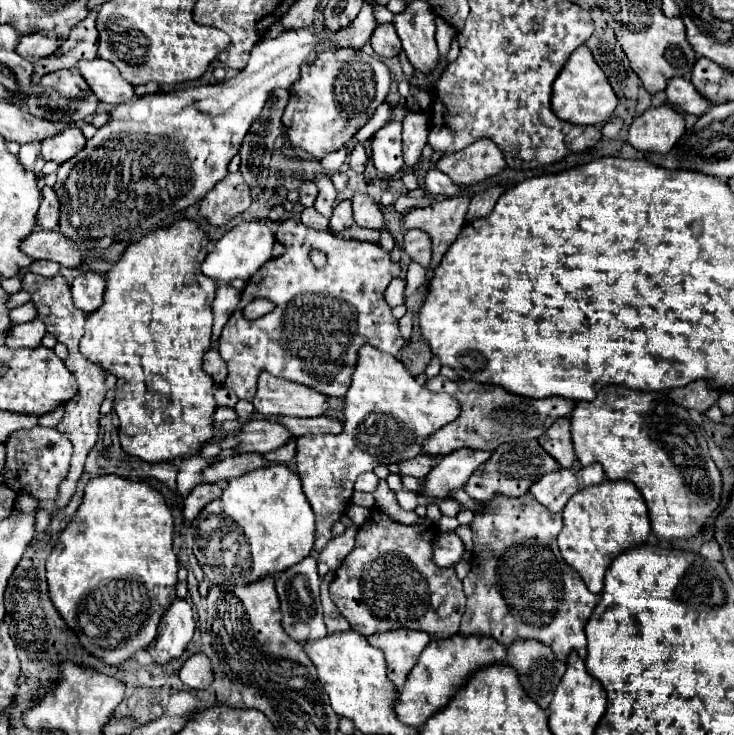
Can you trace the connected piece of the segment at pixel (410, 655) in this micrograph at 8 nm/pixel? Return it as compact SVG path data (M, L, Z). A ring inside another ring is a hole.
M396 630L396 632L380 632L368 636L368 644L380 648L386 656L388 664L388 678L402 688L410 670L418 662L418 656L430 642L426 632L412 632L412 630Z

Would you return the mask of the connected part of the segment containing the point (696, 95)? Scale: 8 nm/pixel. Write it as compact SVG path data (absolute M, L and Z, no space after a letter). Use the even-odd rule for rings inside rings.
M672 78L666 88L666 96L670 102L678 104L686 114L702 116L712 106L696 88L692 88L692 82L686 78Z

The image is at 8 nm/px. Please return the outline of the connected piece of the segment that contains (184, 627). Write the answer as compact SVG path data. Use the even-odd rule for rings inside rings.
M174 600L164 620L160 622L156 640L148 646L148 652L156 664L168 664L184 654L188 642L194 636L192 608L186 600Z

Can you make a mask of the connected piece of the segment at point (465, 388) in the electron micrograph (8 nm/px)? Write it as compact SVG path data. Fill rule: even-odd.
M442 376L428 378L426 386L434 392L450 392L458 396L462 414L440 428L434 436L430 436L424 442L424 454L430 456L446 456L460 448L498 448L504 442L520 442L530 438L540 438L558 418L570 418L576 402L564 400L564 398L544 398L544 400L532 400L524 396L516 396L506 392L500 386L494 384L480 384L474 380L466 382L452 382Z

